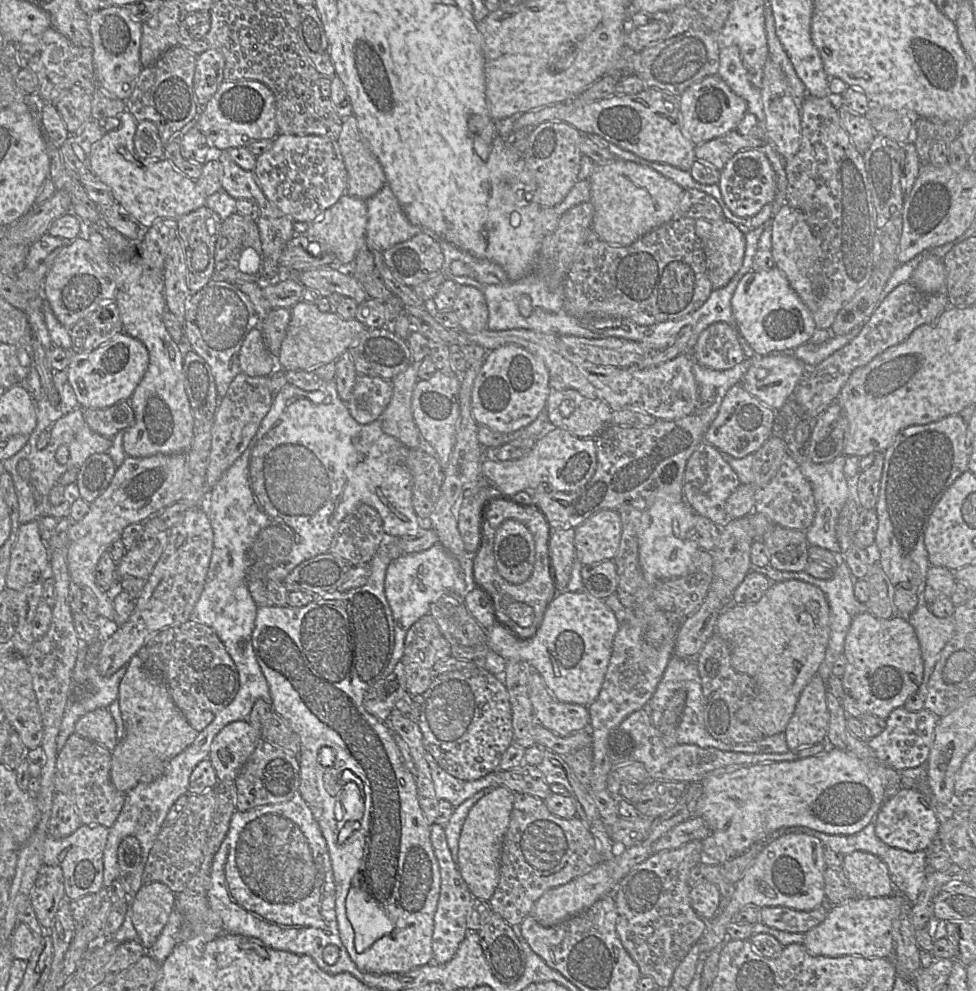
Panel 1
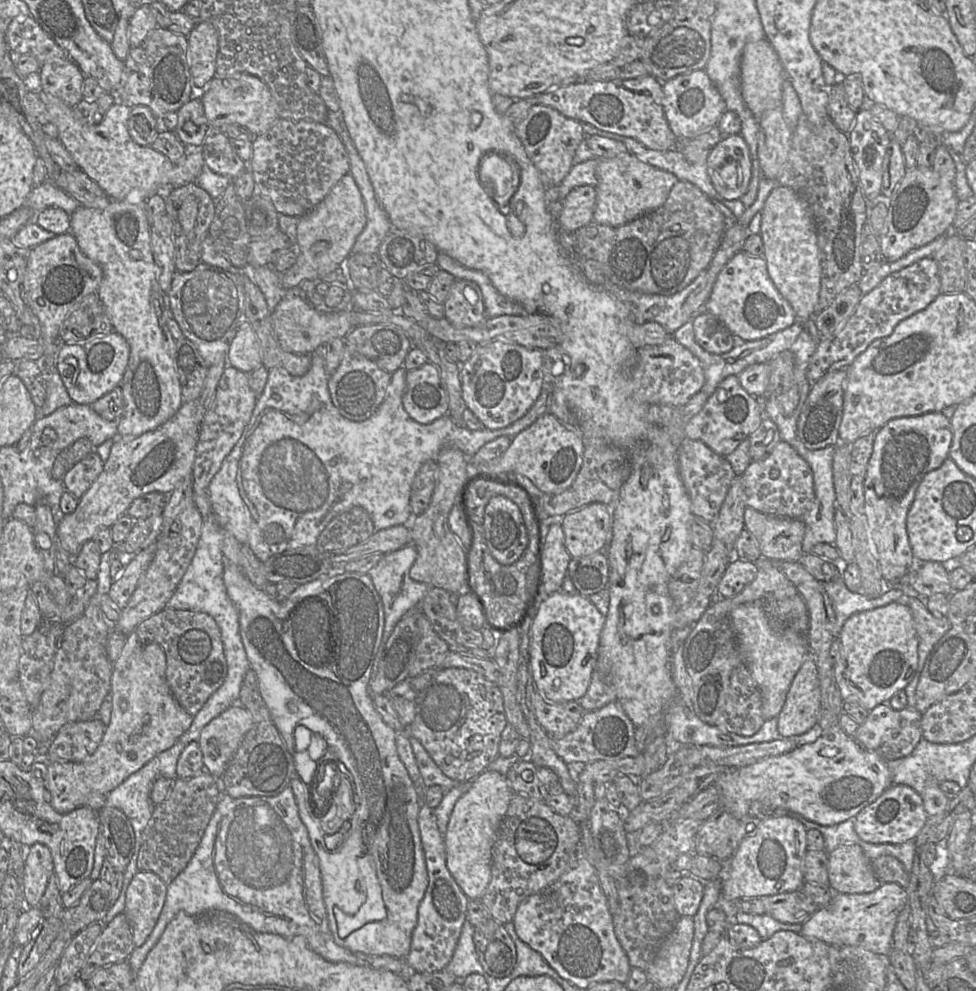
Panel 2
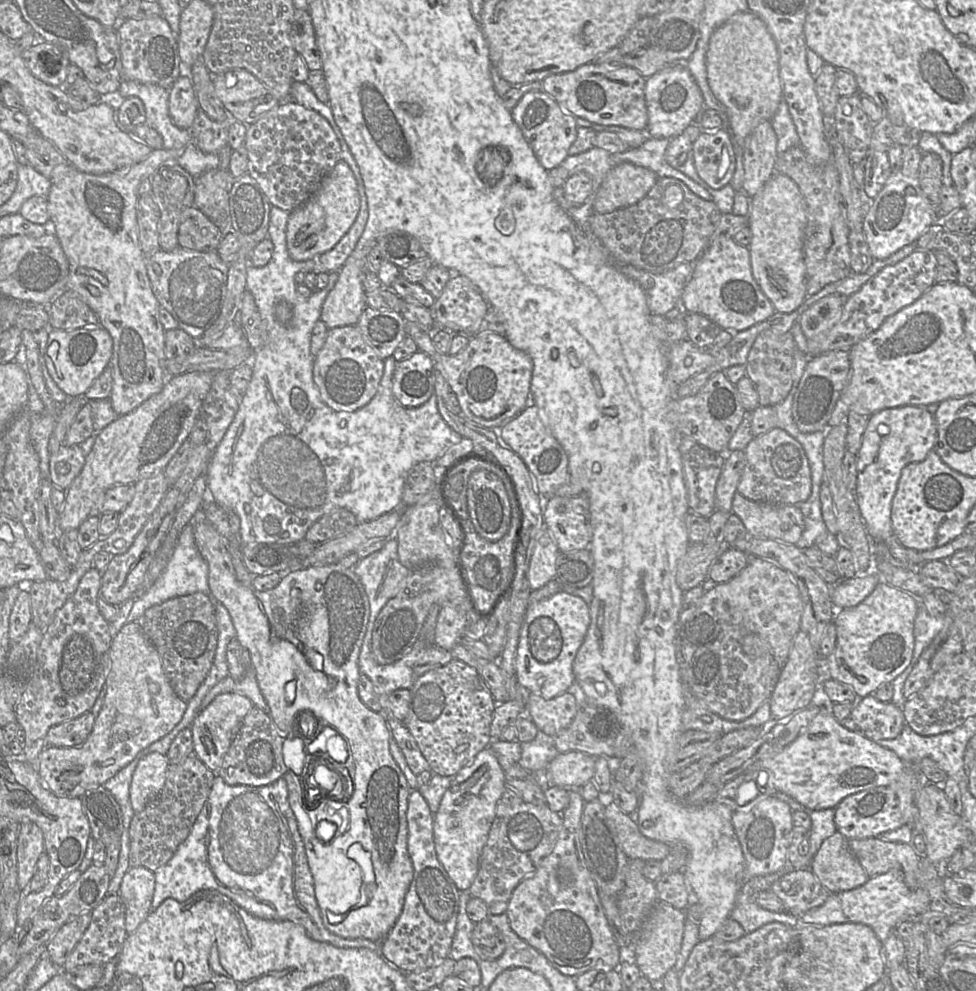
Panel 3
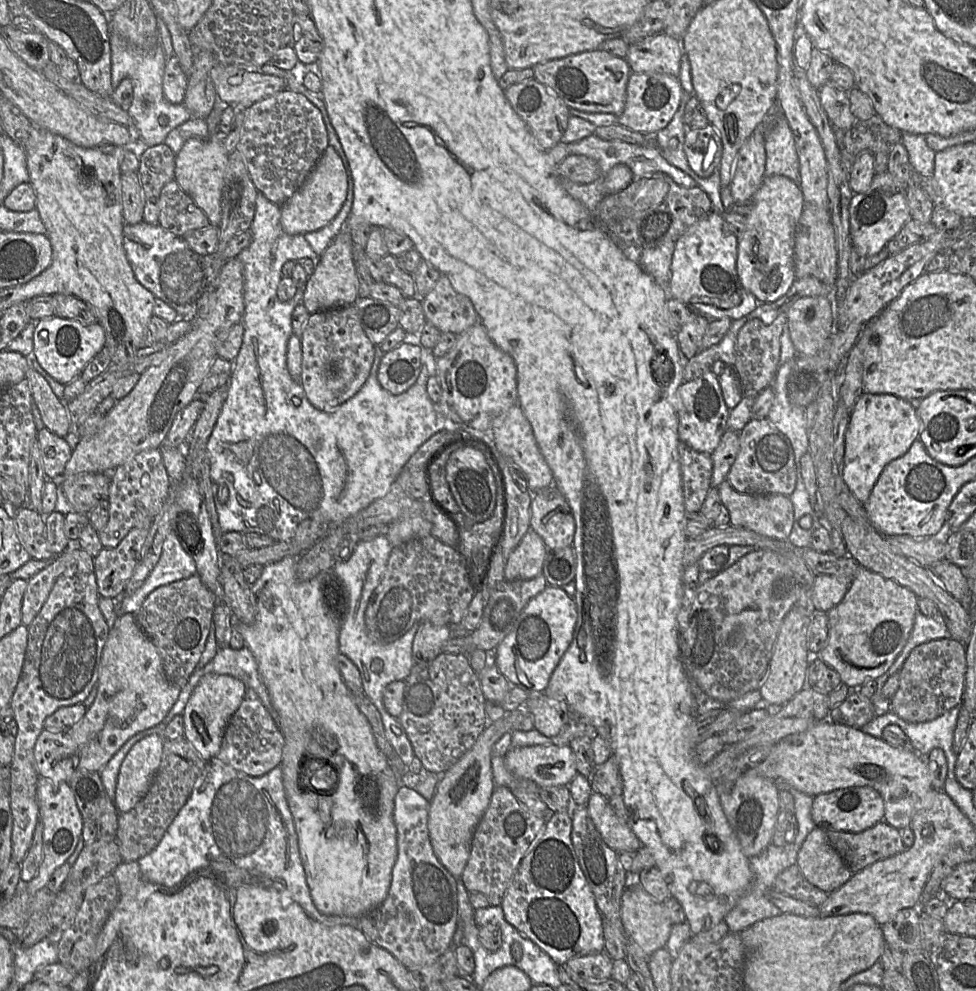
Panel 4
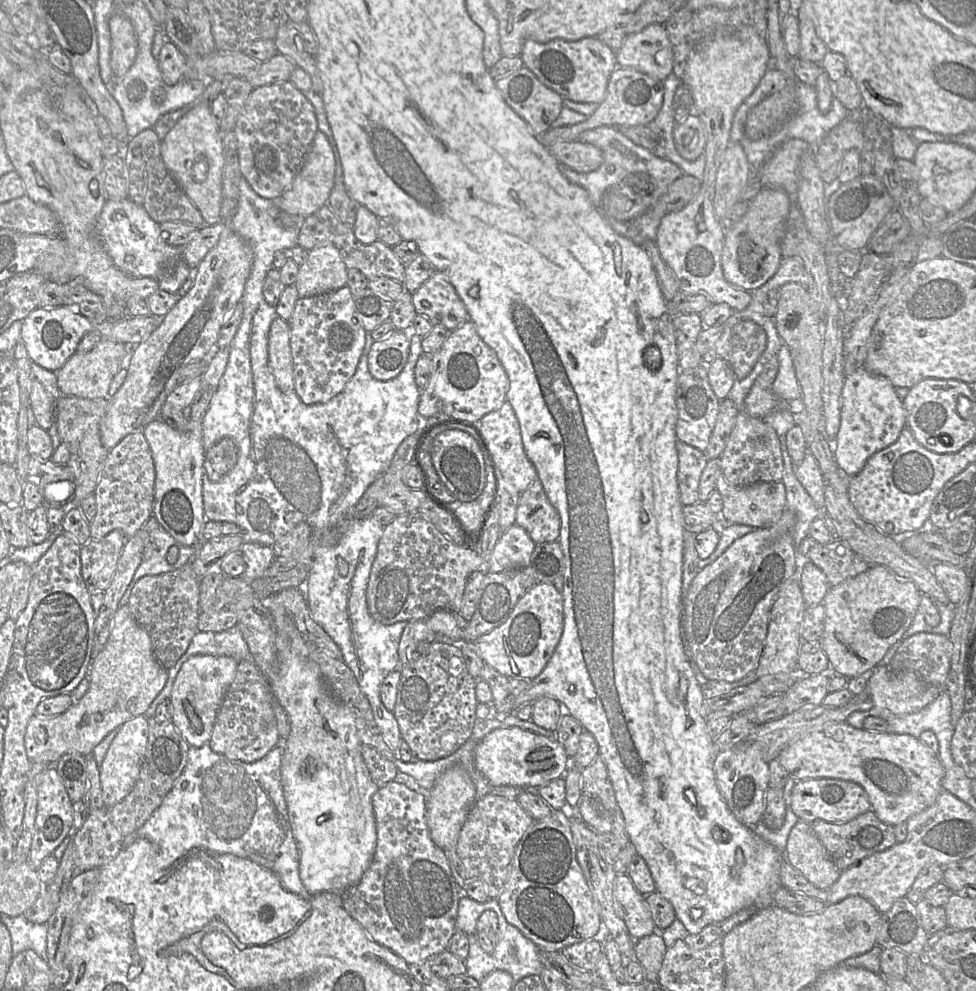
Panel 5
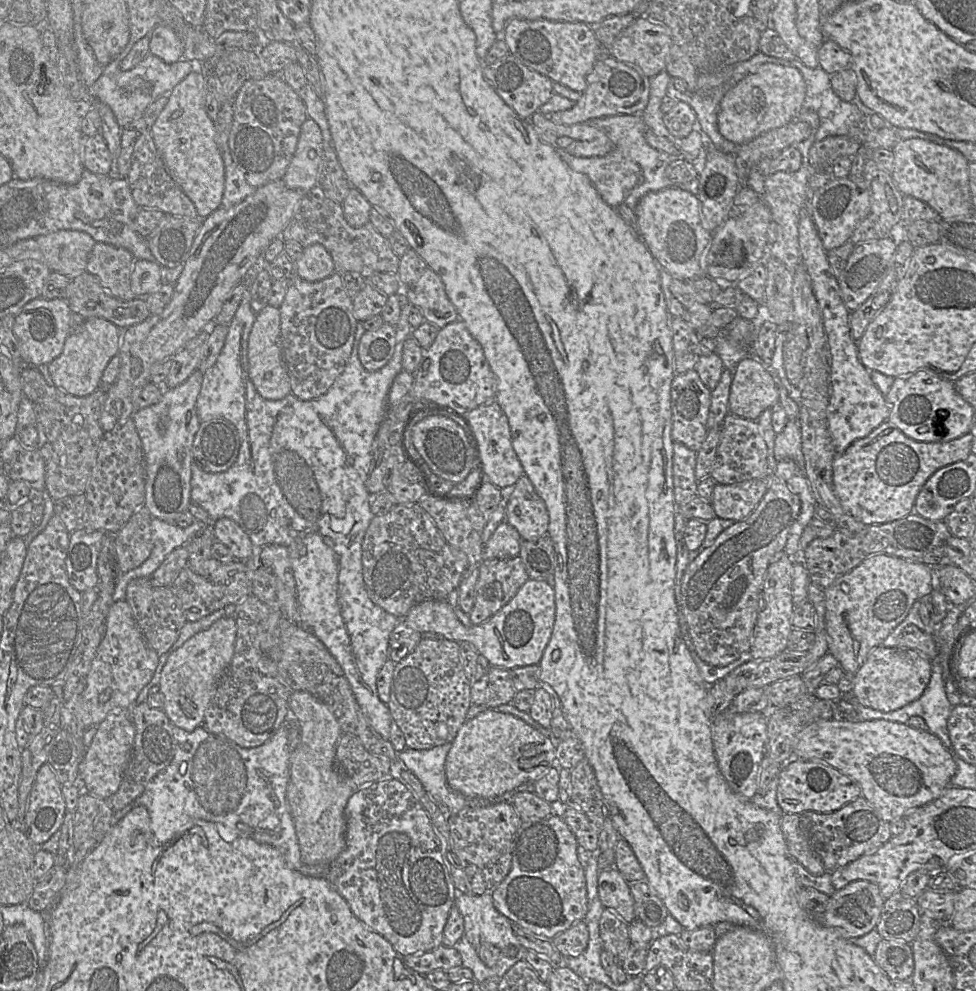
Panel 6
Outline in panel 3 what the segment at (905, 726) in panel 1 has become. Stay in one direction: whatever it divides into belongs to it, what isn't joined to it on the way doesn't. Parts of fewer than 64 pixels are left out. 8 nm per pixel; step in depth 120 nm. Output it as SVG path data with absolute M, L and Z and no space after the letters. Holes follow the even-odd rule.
M872 695L858 699L857 704L852 708L850 715L841 721L841 725L846 729L858 733L874 742L898 737L905 724L902 708L899 708L891 702L885 703L879 701Z

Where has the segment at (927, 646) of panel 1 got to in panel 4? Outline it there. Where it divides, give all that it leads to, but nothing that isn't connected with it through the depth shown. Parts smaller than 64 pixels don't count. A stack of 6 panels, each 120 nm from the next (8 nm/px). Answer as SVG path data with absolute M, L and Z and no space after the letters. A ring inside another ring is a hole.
M918 610L905 646L890 668L875 679L877 686L883 686L887 678L892 676L895 671L900 671L905 659L916 646L931 640L950 638L952 638L951 634L941 613L936 614L934 617L926 617Z

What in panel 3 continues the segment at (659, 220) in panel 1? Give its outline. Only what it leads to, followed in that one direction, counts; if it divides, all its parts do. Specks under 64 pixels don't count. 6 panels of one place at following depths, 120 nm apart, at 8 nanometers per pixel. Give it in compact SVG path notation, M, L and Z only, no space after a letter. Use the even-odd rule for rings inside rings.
M621 163L608 172L595 192L593 211L607 214L631 206L644 198L657 180L649 169Z

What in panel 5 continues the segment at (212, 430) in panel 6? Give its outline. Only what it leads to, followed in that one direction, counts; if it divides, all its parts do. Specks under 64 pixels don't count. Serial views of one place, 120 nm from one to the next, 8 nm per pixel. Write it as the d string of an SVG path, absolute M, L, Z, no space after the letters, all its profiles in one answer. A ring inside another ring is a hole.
M223 437L205 450L203 471L213 482L220 481L238 460L238 446L230 437Z

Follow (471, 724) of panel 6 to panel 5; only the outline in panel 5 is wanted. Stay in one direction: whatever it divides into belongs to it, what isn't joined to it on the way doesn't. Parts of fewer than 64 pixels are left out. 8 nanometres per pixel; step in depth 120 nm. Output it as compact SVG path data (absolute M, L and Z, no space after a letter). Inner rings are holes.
M519 727L497 728L487 734L476 745L474 762L493 787L541 787L563 777L571 767L570 758L560 743Z

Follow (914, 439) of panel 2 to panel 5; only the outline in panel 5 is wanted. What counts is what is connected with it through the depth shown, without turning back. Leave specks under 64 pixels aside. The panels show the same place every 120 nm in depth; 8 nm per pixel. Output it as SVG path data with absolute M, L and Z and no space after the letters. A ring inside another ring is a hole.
M865 367L846 375L841 393L841 421L834 440L830 439L830 448L839 467L849 476L858 474L867 460L876 452L890 446L906 428L906 410L890 381L867 371Z

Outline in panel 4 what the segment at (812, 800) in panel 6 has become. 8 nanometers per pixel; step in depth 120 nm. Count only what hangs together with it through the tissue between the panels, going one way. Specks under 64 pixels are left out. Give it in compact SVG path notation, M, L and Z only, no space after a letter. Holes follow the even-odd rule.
M869 786L848 787L813 797L811 817L817 828L858 833L884 820L884 801L878 791Z

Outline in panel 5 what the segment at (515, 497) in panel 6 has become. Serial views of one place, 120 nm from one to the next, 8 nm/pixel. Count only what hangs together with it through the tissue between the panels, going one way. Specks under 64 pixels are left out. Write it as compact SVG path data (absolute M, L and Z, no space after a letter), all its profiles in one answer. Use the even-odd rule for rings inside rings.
M539 479L521 492L515 523L523 527L536 544L558 541L561 519Z

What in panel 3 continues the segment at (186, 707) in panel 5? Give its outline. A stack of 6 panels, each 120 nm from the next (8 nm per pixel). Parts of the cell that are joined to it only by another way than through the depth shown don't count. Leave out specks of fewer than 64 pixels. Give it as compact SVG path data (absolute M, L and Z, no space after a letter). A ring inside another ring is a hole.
M222 693L218 694L194 718L190 726L194 754L214 773L217 774L224 755L241 727L244 717L252 707L252 702L244 695Z

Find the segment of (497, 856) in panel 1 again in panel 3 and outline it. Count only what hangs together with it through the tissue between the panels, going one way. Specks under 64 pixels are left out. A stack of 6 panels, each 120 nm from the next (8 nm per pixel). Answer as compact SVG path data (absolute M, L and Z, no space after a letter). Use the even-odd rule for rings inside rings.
M489 746L476 755L471 765L454 776L433 817L438 860L459 891L469 891L477 875L480 855L506 787L505 770Z

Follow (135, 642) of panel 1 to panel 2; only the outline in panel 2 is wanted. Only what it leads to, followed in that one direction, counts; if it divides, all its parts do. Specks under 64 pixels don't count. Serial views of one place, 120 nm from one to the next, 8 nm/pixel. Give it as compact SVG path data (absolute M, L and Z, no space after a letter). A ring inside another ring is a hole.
M192 476L184 478L174 490L166 495L166 505L159 522L159 538L156 552L145 575L138 582L137 588L130 597L126 607L120 611L115 627L125 636L136 631L138 625L150 616L167 608L195 555L203 518L193 498Z

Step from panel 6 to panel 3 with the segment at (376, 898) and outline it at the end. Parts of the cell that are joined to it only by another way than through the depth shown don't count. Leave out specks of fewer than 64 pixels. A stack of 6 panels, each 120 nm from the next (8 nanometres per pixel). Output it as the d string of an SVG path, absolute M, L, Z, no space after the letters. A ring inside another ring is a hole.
M418 789L408 798L408 852L414 875L407 890L400 916L380 942L380 954L402 972L420 971L449 957L456 932L460 894L439 862L434 840L434 815Z

